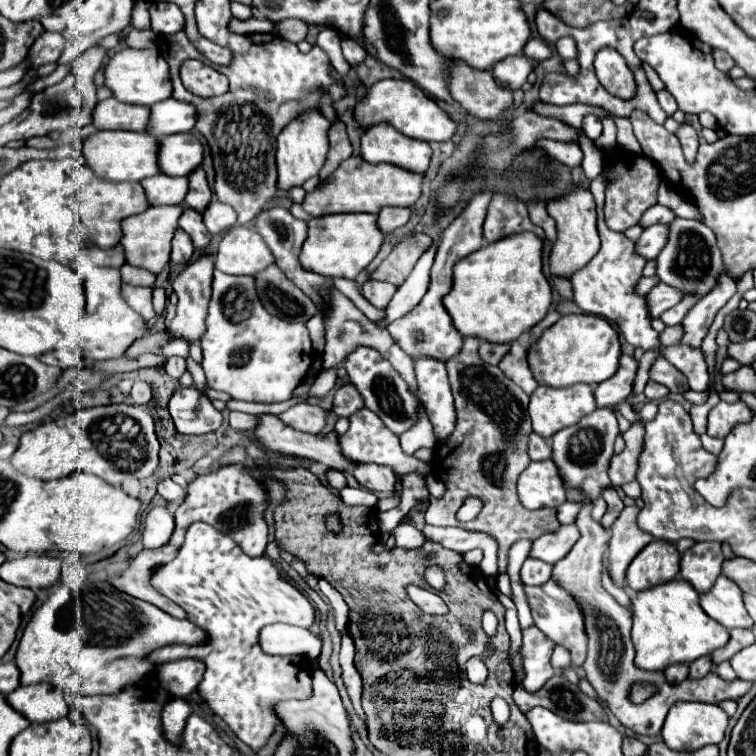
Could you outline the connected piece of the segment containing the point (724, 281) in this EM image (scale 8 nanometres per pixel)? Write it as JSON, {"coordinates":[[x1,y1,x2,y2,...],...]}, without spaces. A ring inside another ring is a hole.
{"coordinates":[[721,276,717,286,707,296,703,296,681,320,681,326,683,326,681,344,699,348,703,338,707,336,707,330,709,330,715,314,729,302,729,298,735,292,737,292,735,282,729,276]]}

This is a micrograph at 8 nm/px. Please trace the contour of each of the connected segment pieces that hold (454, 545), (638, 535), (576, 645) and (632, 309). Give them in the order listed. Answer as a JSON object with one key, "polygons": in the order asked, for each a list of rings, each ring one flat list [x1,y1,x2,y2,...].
{"polygons":[[[425,524,425,536,431,542,439,542,443,548,451,548,459,554,465,554,471,548,481,548,483,550,483,562,481,562,481,572,485,576,495,576,497,574,497,542,481,532,469,532,463,528,437,528]],[[629,506,621,512,621,516,611,526,611,542,609,542,609,574,617,586,625,586,625,572,631,560,643,550,653,536,645,534,637,526,637,506]],[[549,580,545,586,525,586,525,596,535,620,535,626,555,644,565,646,571,652,573,666,583,666,585,656,587,656,587,632,585,632,585,622,583,622,583,610,577,604,577,600,567,592,557,586,557,582]],[[601,172,589,186,596,203,597,230,601,236,601,250,583,270,571,276,573,300,587,314,597,314,613,322,631,346,643,348,643,350,659,348,659,334,651,328,651,318,647,316,645,298,635,294,635,284,641,280,641,272,647,260,635,254,631,240,627,240,621,232,613,232,607,228,604,216,605,184,607,182,603,180,603,172]]]}

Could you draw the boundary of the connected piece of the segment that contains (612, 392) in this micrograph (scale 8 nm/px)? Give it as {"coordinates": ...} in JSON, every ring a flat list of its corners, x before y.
{"coordinates":[[623,354,617,374,613,378,601,382,595,388,597,406,599,408,603,408,603,406,609,408,609,406,617,406,619,402,623,402,633,392,633,380,635,380,637,368,639,368,639,362,633,356]]}

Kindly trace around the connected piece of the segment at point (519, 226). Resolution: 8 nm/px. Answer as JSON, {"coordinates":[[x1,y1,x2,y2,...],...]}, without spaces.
{"coordinates":[[495,194,487,208,487,218,483,224,485,242,497,242,505,236,511,236,515,232,525,232,525,230,531,230,537,236,545,238,543,230,529,220,527,206,521,200,505,194]]}

